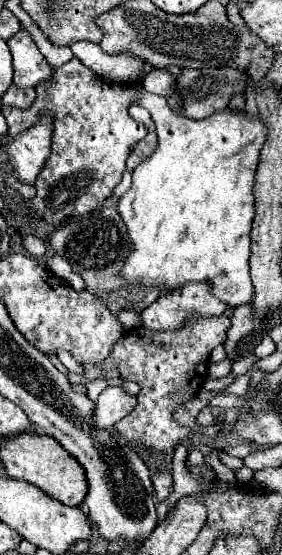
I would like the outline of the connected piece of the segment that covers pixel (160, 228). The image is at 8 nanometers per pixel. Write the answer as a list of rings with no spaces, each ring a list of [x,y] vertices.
[[[140,90],[140,106],[144,106],[154,124],[156,124],[156,134],[158,134],[158,148],[156,152],[144,160],[132,174],[132,188],[118,200],[118,214],[124,220],[126,228],[128,228],[128,238],[132,242],[132,254],[126,258],[120,276],[132,284],[140,284],[140,286],[148,286],[148,288],[160,288],[162,292],[174,292],[178,288],[182,288],[188,282],[206,282],[210,286],[210,292],[226,302],[230,308],[238,306],[238,304],[248,304],[252,300],[254,294],[254,286],[250,280],[250,268],[248,268],[248,258],[250,258],[250,230],[252,230],[252,220],[254,220],[254,172],[258,166],[258,156],[260,156],[260,142],[264,142],[264,124],[258,122],[258,118],[250,118],[248,114],[234,114],[230,110],[222,110],[216,112],[204,120],[190,120],[181,114],[172,112],[164,100],[160,96],[154,96],[146,90]]]

